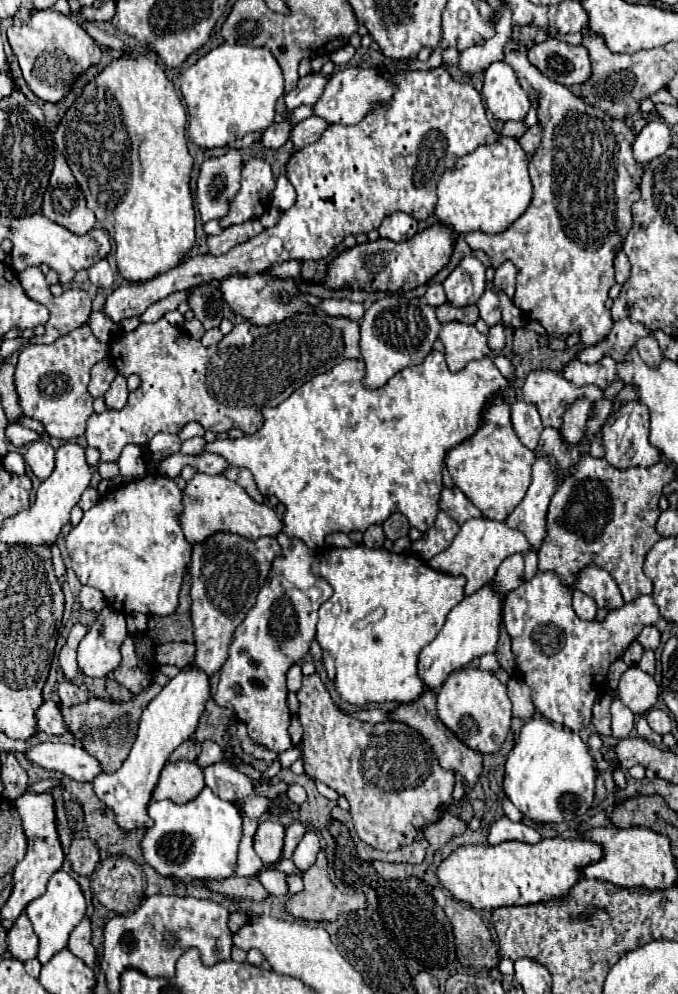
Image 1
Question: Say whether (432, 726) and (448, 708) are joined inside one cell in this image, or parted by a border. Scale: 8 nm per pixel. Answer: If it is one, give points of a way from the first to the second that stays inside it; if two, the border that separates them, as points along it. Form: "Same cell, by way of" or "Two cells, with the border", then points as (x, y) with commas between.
Two cells, with the border (437, 695), (437, 714), (441, 722), (449, 730), (452, 730), (457, 735), (457, 738), (460, 738), (469, 748), (478, 750), (482, 754)

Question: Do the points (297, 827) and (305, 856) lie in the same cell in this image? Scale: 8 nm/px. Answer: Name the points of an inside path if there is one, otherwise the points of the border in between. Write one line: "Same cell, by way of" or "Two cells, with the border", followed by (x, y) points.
Two cells, with the border (290, 858), (293, 855), (293, 852), (295, 851), (297, 844), (303, 839), (305, 832), (308, 832), (309, 828)

